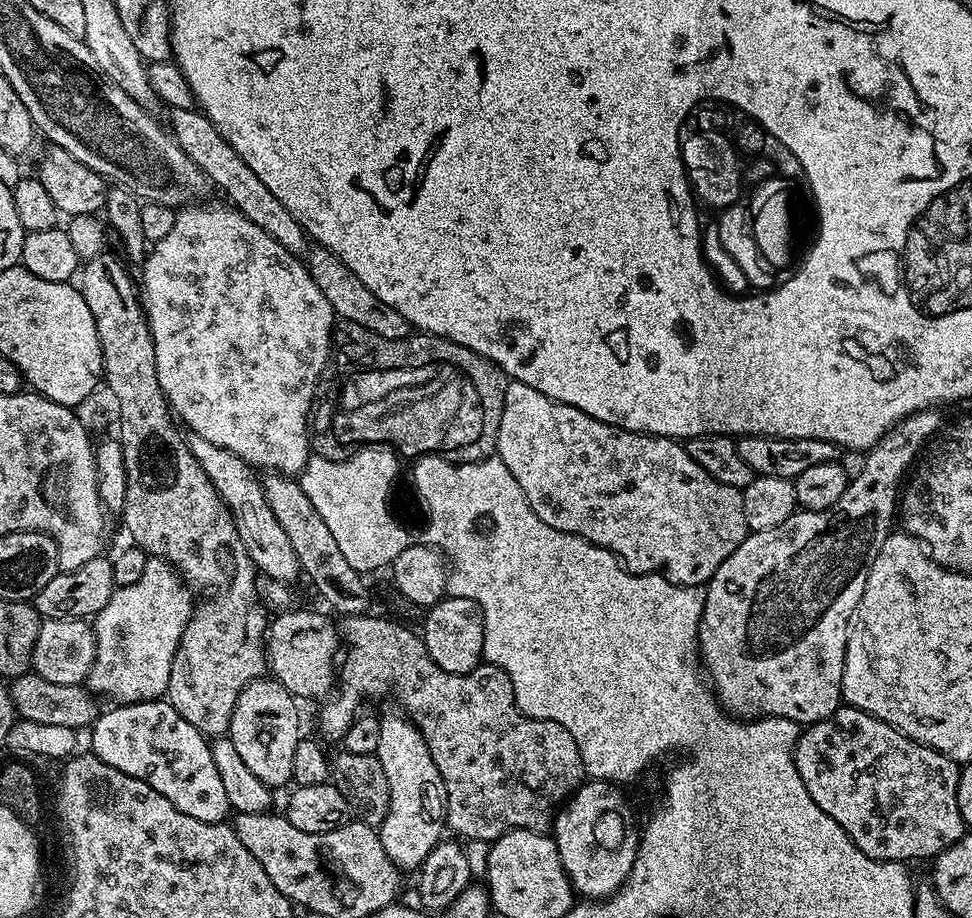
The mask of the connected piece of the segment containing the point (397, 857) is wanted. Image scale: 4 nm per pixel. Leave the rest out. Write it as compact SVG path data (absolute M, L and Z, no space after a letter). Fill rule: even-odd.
M399 715L380 716L378 750L374 755L378 762L382 762L382 770L390 786L390 804L386 818L378 825L378 831L382 850L386 850L393 866L398 870L416 870L426 854L430 854L430 850L434 850L434 846L442 839L440 831L446 828L444 811L448 796L444 792L438 766L434 766L434 758L430 758L430 750L422 734L407 715Z

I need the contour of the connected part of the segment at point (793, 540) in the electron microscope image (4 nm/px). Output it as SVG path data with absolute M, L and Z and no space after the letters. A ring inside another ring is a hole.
M918 410L912 416L900 420L879 440L872 448L867 449L864 465L860 468L860 473L853 475L848 481L846 490L830 510L797 510L792 513L786 522L775 524L772 528L763 528L761 532L752 532L718 566L718 570L706 585L704 594L704 609L700 619L700 633L698 635L698 656L702 661L703 671L710 681L710 687L717 700L720 701L721 708L725 712L736 718L763 718L765 716L777 716L794 721L795 724L807 726L816 724L820 720L830 718L836 713L836 709L841 707L842 697L842 670L844 669L844 647L848 644L848 626L852 622L852 615L862 598L862 590L866 590L866 578L868 568L872 565L872 558L878 550L882 550L882 542L893 531L894 521L898 516L898 501L902 491L902 485L909 475L910 469L915 465L918 457L923 453L927 443L933 436L941 431L939 411Z

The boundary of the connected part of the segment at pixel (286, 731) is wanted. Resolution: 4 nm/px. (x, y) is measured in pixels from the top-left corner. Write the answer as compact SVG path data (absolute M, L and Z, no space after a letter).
M261 678L250 682L238 694L238 702L232 711L232 718L228 722L227 735L231 736L234 746L238 749L238 754L242 762L246 762L248 767L256 777L262 778L262 782L269 788L279 789L279 784L288 784L292 779L292 763L294 762L294 746L302 739L300 732L300 716L296 713L297 697L291 696L280 681L275 678Z

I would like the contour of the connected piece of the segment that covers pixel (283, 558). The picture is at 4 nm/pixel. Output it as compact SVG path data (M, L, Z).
M189 435L186 443L188 449L194 454L194 458L198 458L198 466L206 470L206 478L210 478L214 490L228 507L228 513L232 515L232 522L238 530L238 538L242 538L257 569L263 575L265 572L270 576L268 578L271 581L285 586L291 585L291 580L301 579L302 571L299 560L295 556L294 547L291 546L290 539L282 530L282 525L279 524L278 519L274 518L270 506L267 505L261 479L252 465L238 458L238 454L222 446L214 446L214 442L206 442L206 438L201 436Z

